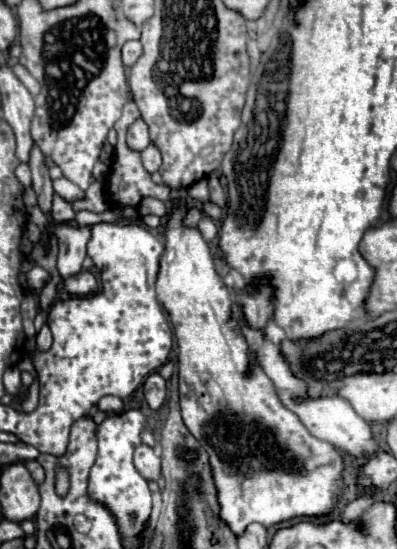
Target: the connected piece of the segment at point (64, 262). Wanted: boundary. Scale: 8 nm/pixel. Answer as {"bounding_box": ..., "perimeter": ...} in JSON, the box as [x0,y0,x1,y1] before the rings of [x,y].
{"bounding_box":[54,226,90,278],"perimeter":[[[60,226],[54,230],[60,242],[58,252],[58,272],[62,278],[78,274],[82,270],[82,260],[86,258],[86,244],[90,240],[90,226],[72,228]]]}

